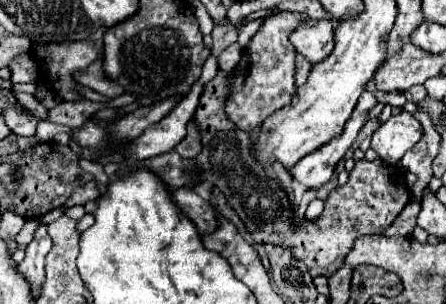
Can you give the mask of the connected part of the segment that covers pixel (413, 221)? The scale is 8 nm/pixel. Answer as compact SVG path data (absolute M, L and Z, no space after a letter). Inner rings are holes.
M409 202L403 212L397 216L397 220L391 224L389 230L385 230L383 235L393 236L393 235L402 235L409 236L413 234L413 228L417 226L417 216L419 216L419 202Z

